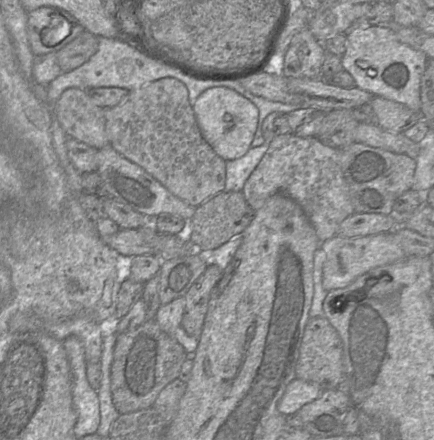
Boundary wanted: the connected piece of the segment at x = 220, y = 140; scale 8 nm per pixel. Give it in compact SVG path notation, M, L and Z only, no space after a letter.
M211 87L198 96L192 108L202 137L224 161L238 159L251 148L259 111L248 99L227 87Z

